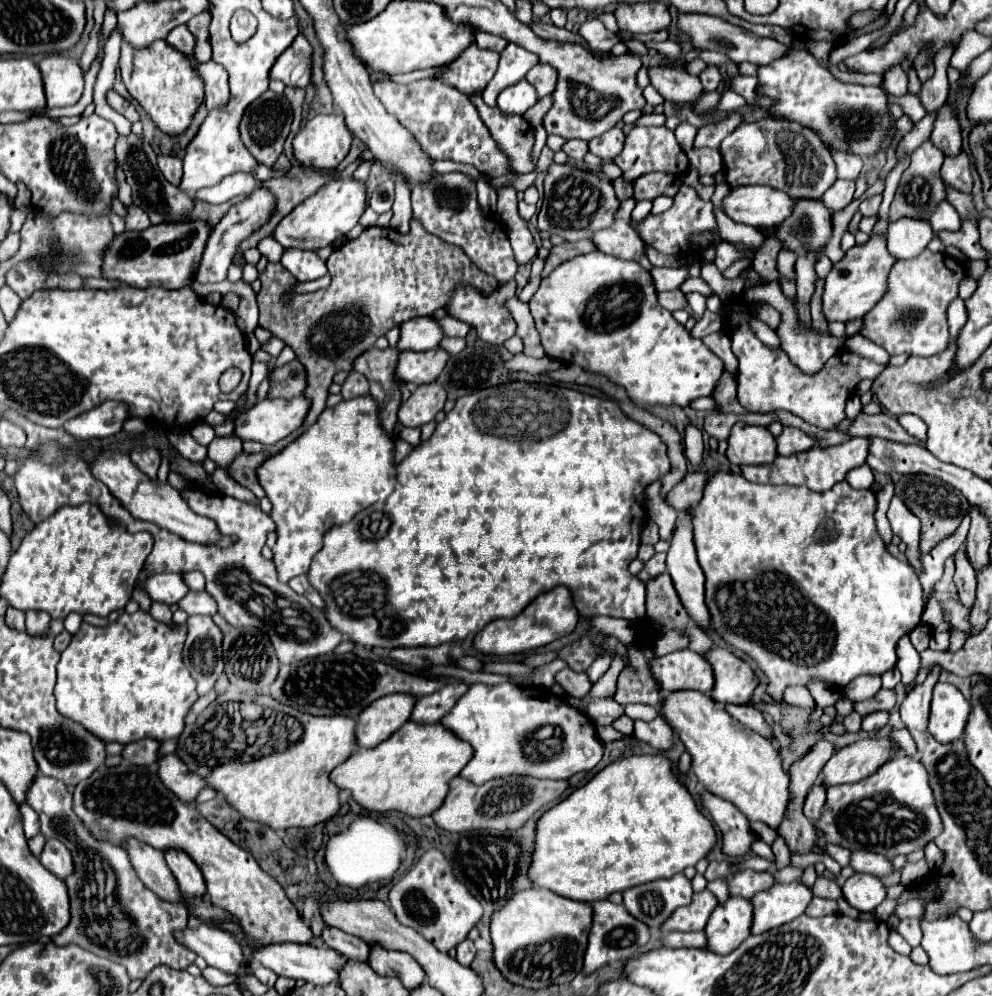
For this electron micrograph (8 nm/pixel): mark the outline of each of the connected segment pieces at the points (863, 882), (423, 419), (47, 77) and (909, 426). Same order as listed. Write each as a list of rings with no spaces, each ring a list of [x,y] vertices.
[[[853,874],[841,886],[843,898],[859,912],[873,912],[885,900],[885,886],[869,874]]]
[[[439,382],[419,386],[399,408],[399,424],[423,426],[431,422],[447,402],[447,390]]]
[[[49,56],[39,62],[45,84],[47,108],[71,106],[81,98],[83,74],[77,60],[63,56]]]
[[[899,414],[899,416],[897,416],[897,422],[899,422],[905,430],[909,430],[909,434],[913,434],[913,436],[917,436],[917,438],[925,438],[925,434],[927,434],[925,422],[923,422],[919,416],[915,416],[915,414]]]

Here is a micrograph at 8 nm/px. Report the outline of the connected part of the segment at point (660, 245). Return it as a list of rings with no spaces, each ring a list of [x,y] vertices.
[[[681,186],[681,190],[675,196],[673,206],[663,212],[663,214],[649,214],[645,220],[641,220],[637,224],[637,234],[645,240],[645,244],[649,244],[651,248],[655,248],[657,252],[663,254],[673,254],[673,256],[683,256],[683,244],[691,246],[691,240],[695,234],[719,234],[719,226],[717,226],[717,218],[713,214],[711,202],[705,202],[697,196],[697,192],[689,186]]]

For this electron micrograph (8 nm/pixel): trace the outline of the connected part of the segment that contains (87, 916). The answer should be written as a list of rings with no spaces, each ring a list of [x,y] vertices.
[[[37,774],[25,792],[27,804],[39,814],[41,834],[29,839],[28,846],[34,856],[39,856],[45,845],[45,838],[61,840],[75,860],[75,872],[67,880],[71,898],[71,922],[65,932],[51,938],[55,944],[77,944],[97,956],[105,956],[127,968],[131,980],[145,978],[157,964],[169,964],[171,968],[185,970],[197,958],[185,946],[173,938],[173,928],[187,924],[185,908],[169,904],[155,896],[137,878],[135,868],[127,852],[109,842],[97,842],[77,820],[71,808],[71,794],[63,780]]]

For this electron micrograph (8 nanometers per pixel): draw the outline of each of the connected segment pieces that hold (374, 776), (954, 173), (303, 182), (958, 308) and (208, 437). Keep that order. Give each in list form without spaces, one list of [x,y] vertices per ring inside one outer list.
[[[405,722],[391,738],[379,746],[367,750],[357,748],[343,764],[339,764],[331,774],[331,782],[349,790],[353,800],[371,812],[403,812],[411,818],[429,816],[435,812],[449,790],[449,780],[461,772],[469,762],[473,750],[463,740],[457,740],[441,724],[417,726]]]
[[[961,152],[957,158],[945,158],[943,168],[941,168],[941,178],[947,186],[971,194],[973,188],[973,178],[969,172],[969,158],[965,152]]]
[[[294,165],[288,171],[287,176],[261,182],[261,188],[267,188],[273,192],[275,210],[265,226],[255,230],[249,238],[245,238],[241,242],[241,250],[257,246],[257,240],[271,234],[273,228],[281,222],[281,218],[285,214],[289,214],[295,208],[295,204],[305,200],[305,196],[311,196],[315,192],[315,188],[325,184],[325,180],[331,180],[331,178],[321,176],[321,172],[317,172],[315,169]]]
[[[961,298],[953,300],[953,304],[949,304],[947,320],[949,320],[949,334],[951,334],[951,340],[957,340],[961,328],[963,328],[965,322],[967,322],[967,310],[965,310],[965,302],[963,302]]]
[[[201,422],[197,424],[193,430],[191,430],[191,436],[201,444],[201,446],[209,446],[209,442],[215,438],[213,434],[213,428],[207,424],[207,422]]]

